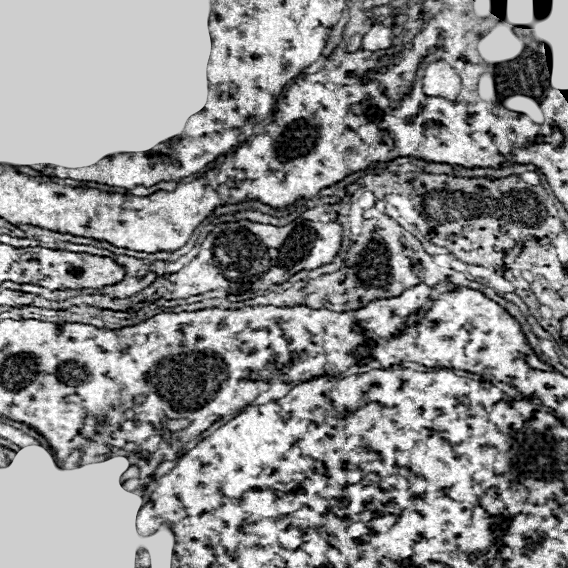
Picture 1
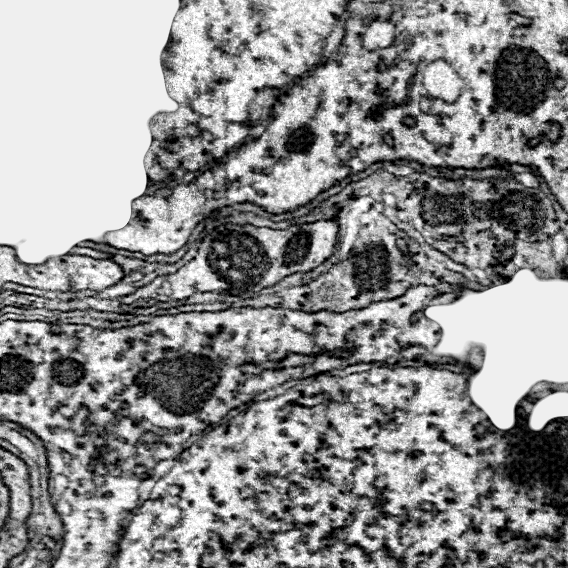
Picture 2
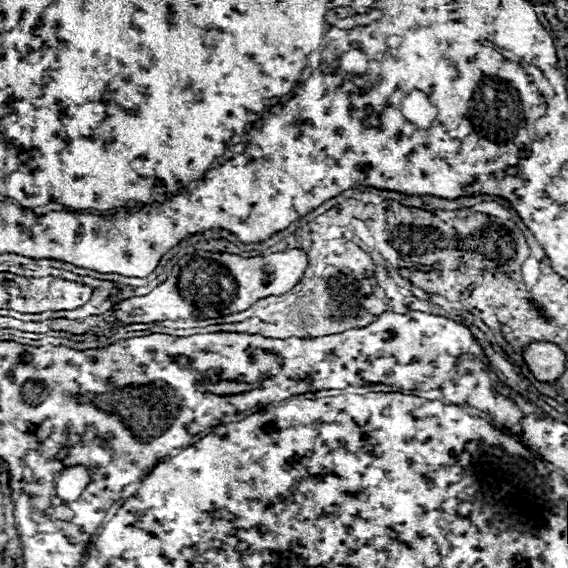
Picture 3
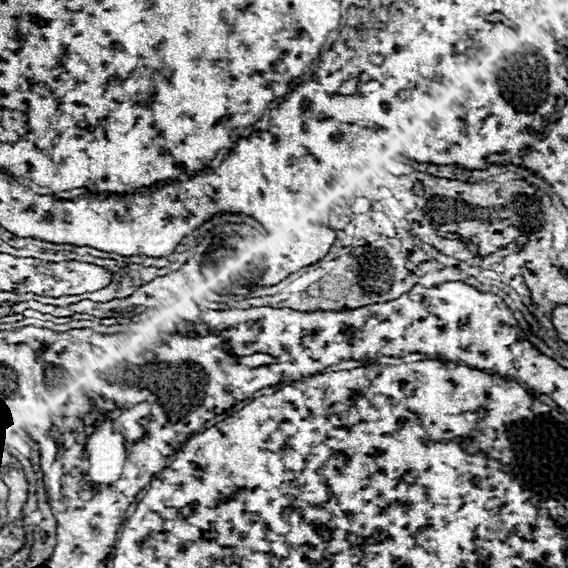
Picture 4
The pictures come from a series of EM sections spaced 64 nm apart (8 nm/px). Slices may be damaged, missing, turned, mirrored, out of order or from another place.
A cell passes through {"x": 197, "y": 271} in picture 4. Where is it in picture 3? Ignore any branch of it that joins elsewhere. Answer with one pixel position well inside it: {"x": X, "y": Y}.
{"x": 204, "y": 285}

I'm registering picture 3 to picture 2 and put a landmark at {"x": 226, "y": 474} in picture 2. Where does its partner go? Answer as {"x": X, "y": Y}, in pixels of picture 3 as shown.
{"x": 194, "y": 497}

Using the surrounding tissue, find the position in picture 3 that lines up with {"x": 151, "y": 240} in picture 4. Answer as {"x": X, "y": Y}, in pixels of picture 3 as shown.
{"x": 128, "y": 259}

